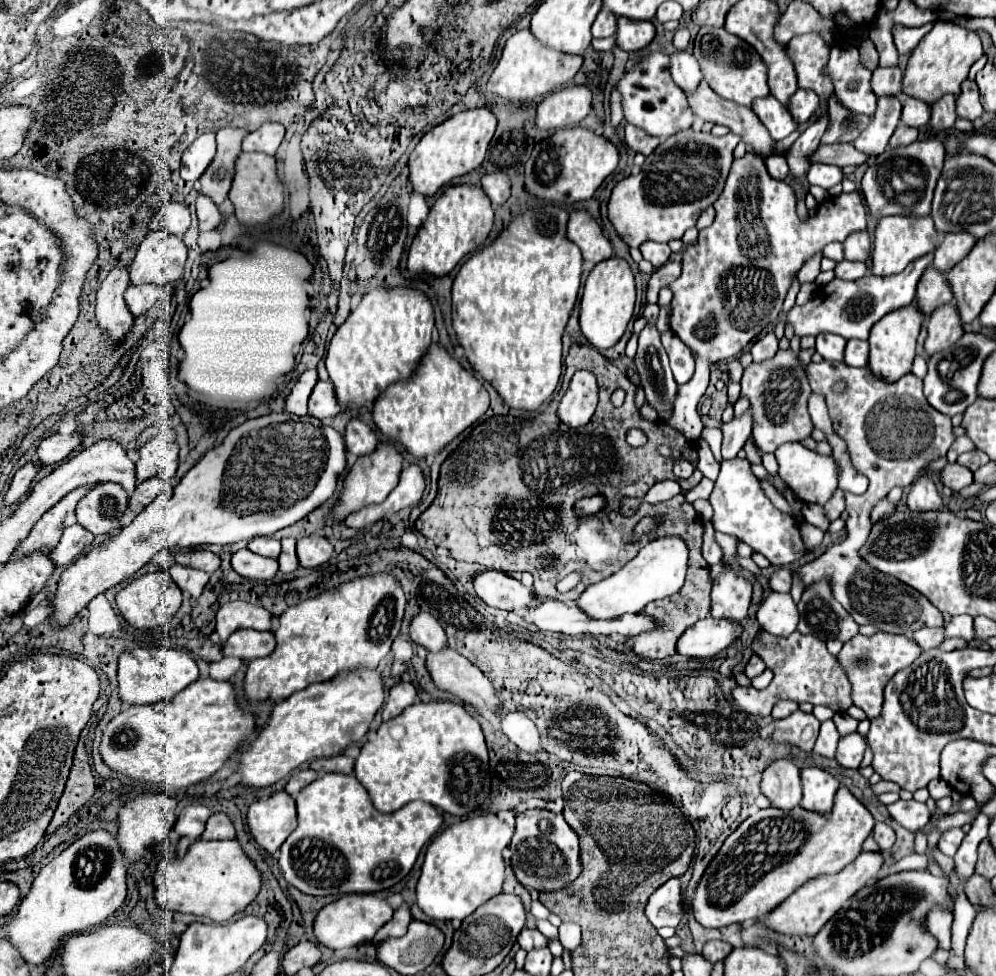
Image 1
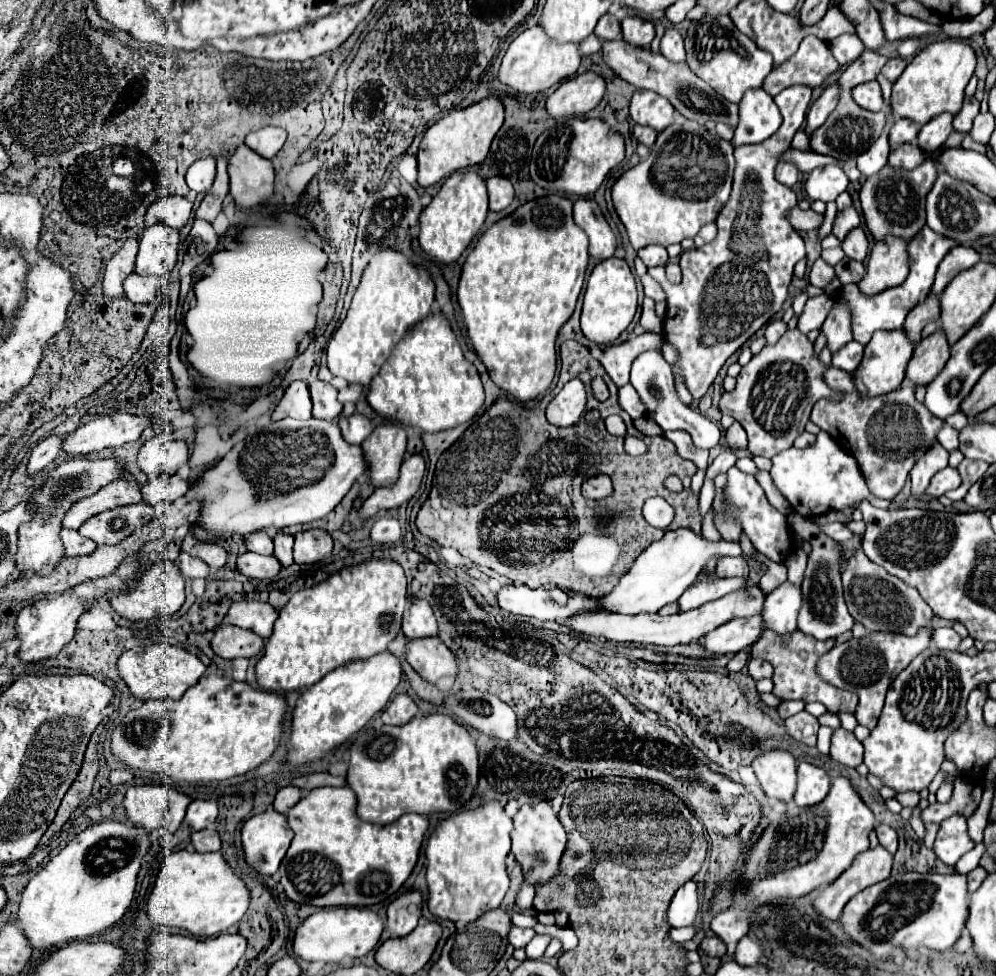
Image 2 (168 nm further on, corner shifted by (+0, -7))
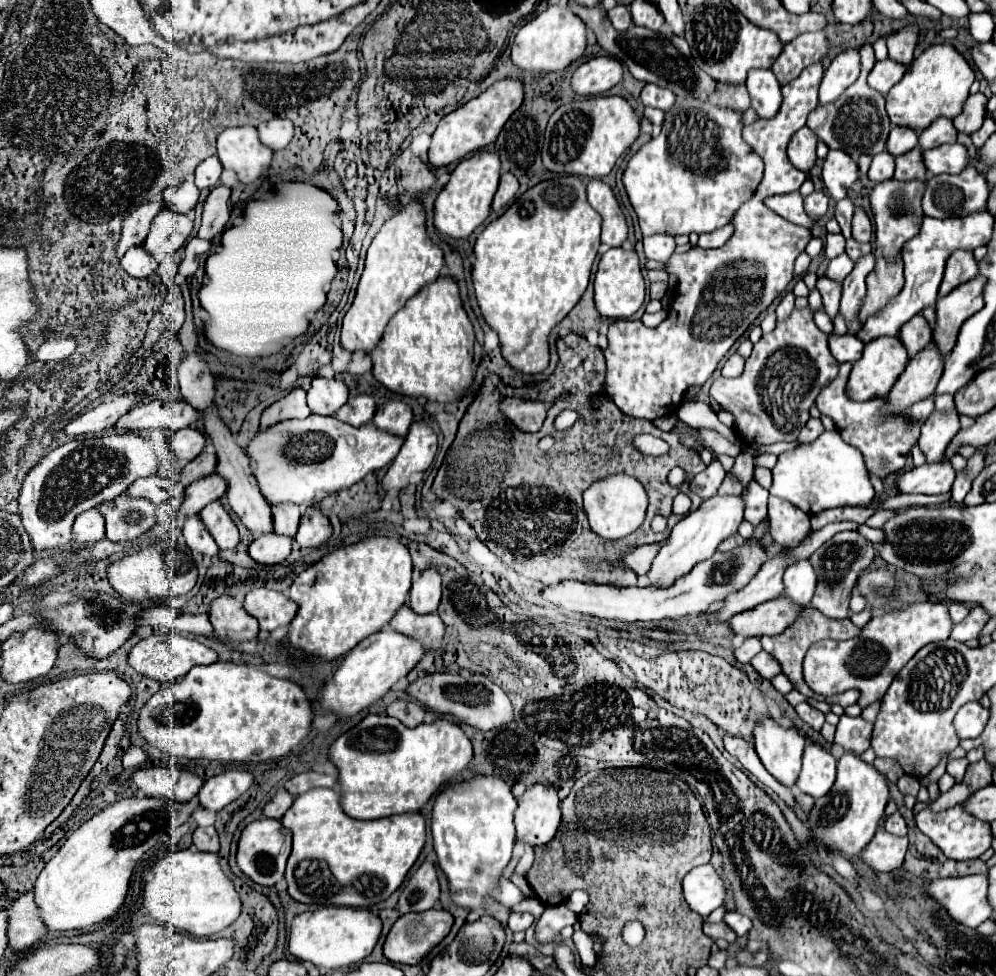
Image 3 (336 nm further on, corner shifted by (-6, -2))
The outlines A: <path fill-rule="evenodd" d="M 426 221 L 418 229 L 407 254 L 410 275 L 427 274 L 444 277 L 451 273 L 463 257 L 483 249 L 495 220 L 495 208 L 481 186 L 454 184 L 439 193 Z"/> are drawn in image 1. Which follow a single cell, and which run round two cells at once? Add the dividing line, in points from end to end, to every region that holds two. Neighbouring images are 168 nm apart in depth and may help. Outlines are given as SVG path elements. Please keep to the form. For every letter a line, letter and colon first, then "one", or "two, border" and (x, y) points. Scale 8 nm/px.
A: one

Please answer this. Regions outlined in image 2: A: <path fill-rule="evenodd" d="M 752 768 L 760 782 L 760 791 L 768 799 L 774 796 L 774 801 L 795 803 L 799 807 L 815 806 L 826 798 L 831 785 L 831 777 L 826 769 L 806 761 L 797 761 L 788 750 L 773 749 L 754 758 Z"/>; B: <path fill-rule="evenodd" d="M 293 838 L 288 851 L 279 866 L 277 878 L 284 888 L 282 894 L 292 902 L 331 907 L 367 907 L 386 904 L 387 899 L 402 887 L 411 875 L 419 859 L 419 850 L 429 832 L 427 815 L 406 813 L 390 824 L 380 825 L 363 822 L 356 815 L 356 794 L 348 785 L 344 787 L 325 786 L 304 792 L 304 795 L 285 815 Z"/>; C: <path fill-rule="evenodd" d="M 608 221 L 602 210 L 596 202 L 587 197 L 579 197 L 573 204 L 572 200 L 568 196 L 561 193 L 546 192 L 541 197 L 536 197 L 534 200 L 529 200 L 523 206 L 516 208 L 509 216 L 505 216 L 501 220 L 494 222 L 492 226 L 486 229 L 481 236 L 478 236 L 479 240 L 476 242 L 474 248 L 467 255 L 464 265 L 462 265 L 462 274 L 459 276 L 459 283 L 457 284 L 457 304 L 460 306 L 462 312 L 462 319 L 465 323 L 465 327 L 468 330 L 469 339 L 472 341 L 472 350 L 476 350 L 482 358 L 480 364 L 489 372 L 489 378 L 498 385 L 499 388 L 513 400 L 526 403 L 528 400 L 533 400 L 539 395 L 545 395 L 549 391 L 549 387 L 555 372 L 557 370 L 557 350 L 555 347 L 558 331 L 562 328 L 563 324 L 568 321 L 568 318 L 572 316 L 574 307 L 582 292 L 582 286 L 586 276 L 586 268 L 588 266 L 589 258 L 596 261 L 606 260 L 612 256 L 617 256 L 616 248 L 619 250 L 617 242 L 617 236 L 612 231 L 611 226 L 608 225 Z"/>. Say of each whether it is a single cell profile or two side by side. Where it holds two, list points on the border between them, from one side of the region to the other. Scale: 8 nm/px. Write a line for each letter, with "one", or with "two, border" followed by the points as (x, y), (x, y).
A: two, border (798, 762), (796, 764), (796, 786), (792, 801)
B: one
C: two, border (573, 204), (572, 216), (583, 229), (588, 239), (589, 257)

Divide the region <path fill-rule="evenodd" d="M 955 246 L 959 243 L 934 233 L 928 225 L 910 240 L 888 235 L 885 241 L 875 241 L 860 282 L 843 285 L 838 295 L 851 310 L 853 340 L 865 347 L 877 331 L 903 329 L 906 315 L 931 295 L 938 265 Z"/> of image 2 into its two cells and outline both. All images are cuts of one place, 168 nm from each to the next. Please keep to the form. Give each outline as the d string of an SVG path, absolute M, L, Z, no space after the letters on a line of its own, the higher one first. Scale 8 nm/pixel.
M928 225L923 227L914 238L911 238L906 251L909 257L909 273L906 280L900 286L883 290L882 293L869 297L860 292L857 283L843 285L838 295L839 300L847 303L851 310L851 330L853 330L853 340L864 347L877 331L893 331L903 329L906 315L915 308L917 304L926 301L931 295L931 288L934 285L934 279L938 265L946 254L959 246L959 243L951 241L951 238L943 237L934 233Z
M891 235L885 241L875 241L865 262L866 273L857 282L862 294L872 297L904 283L909 273L909 257L906 251L908 243L909 240Z

